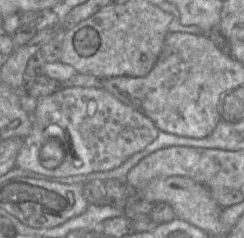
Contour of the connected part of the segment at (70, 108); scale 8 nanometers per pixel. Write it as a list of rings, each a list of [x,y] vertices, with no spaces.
[[[70,86],[37,99],[32,129],[16,167],[52,177],[72,177],[117,168],[159,134],[153,121],[104,88]]]

